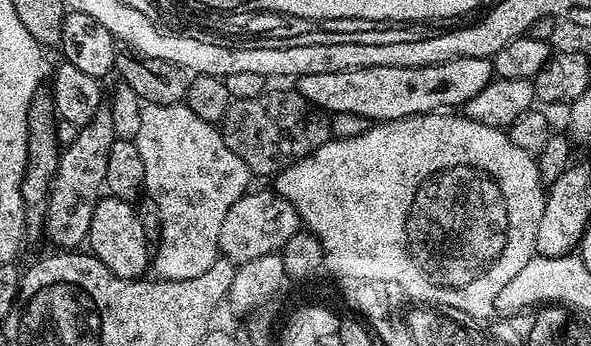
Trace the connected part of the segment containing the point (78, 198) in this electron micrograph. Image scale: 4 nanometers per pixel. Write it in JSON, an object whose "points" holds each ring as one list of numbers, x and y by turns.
{"points":[[101,107,90,123,79,126,76,138,63,146,57,159,56,174,49,184,43,236,56,244,60,251,76,251,88,240,90,219,94,219,94,207,102,196,106,179,106,162,110,156,110,143,117,140,114,119,107,107]]}

